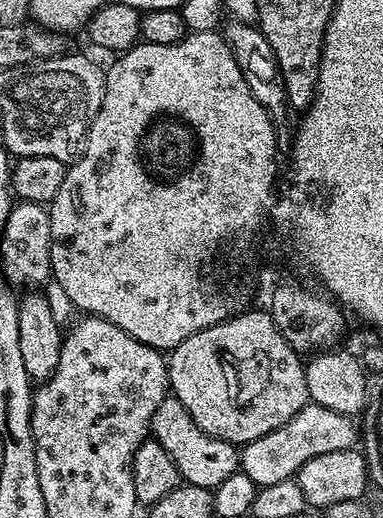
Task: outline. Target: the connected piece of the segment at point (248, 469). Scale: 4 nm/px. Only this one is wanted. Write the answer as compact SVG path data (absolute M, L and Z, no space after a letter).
M314 401L298 412L282 428L274 428L266 436L262 436L253 442L243 443L238 454L239 469L257 488L278 484L278 480L295 478L299 474L302 464L306 460L314 460L314 456L326 456L326 452L342 452L351 450L356 443L356 426L351 417L338 412L330 412L330 408L322 408Z

